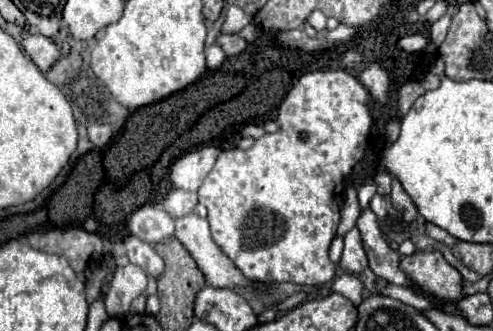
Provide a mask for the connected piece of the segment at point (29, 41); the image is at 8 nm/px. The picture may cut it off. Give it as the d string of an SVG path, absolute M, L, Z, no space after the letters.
M26 33L22 45L42 73L52 69L52 65L60 59L60 49L56 47L56 43L40 33Z

